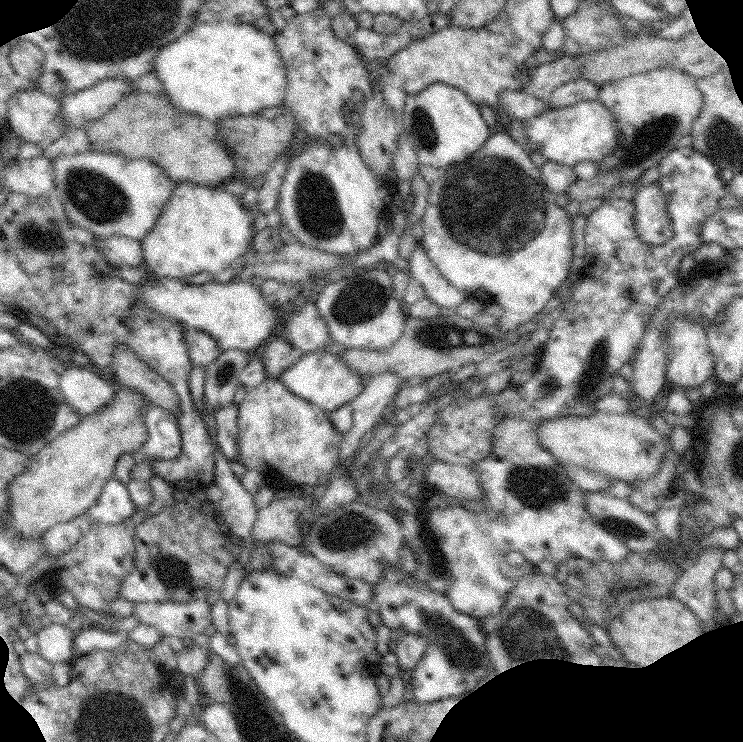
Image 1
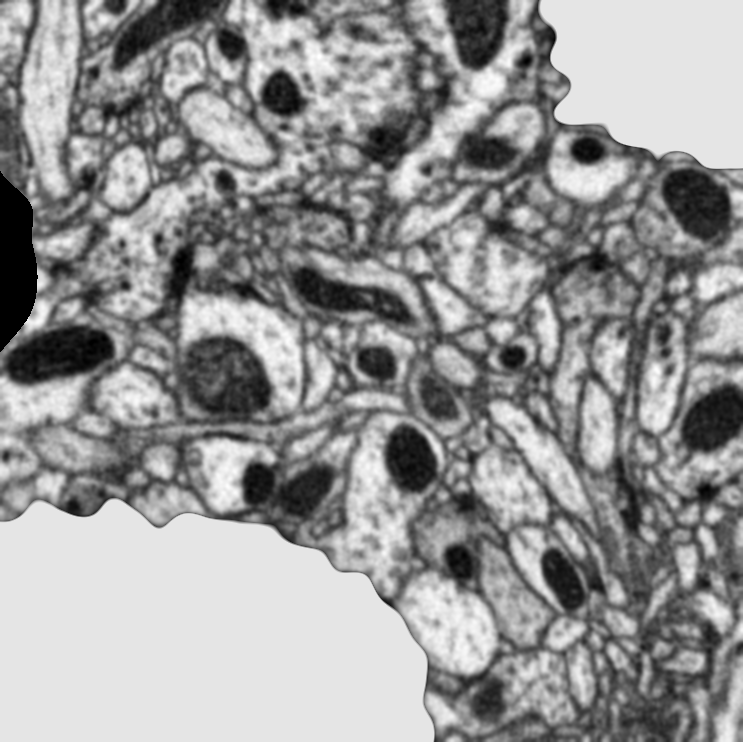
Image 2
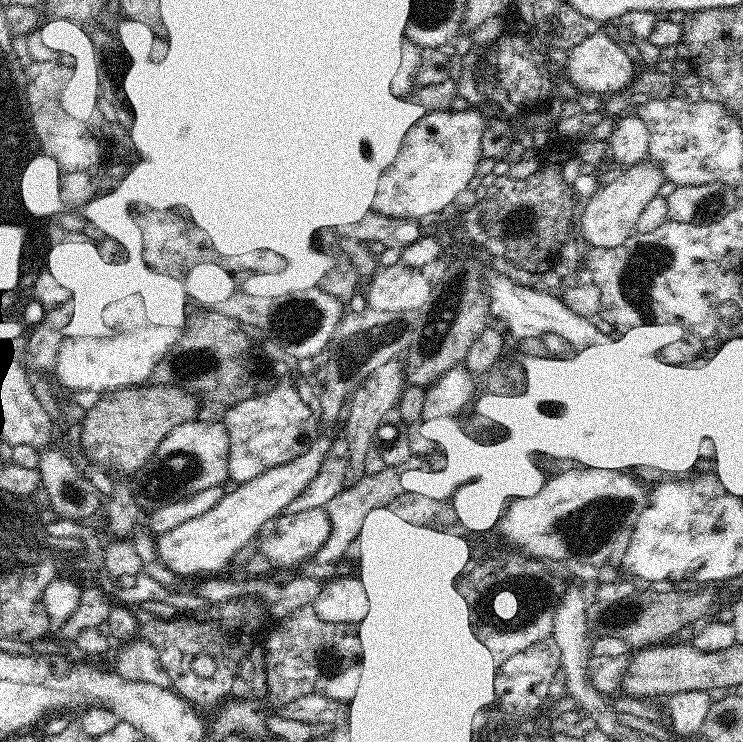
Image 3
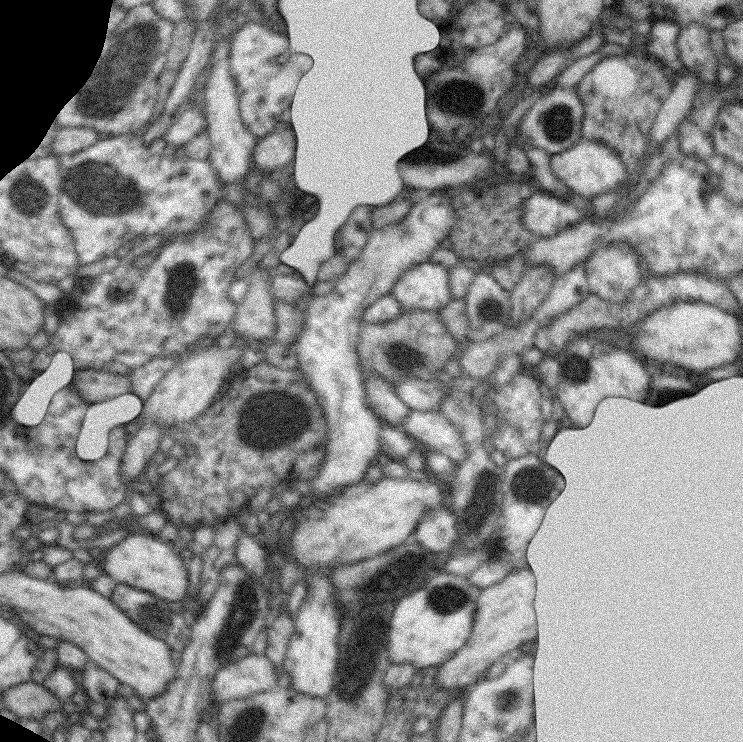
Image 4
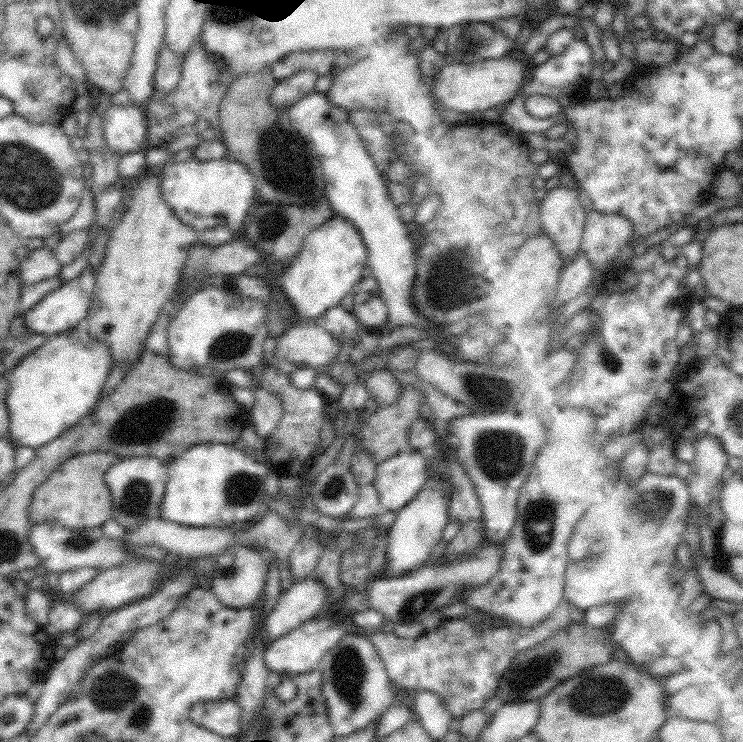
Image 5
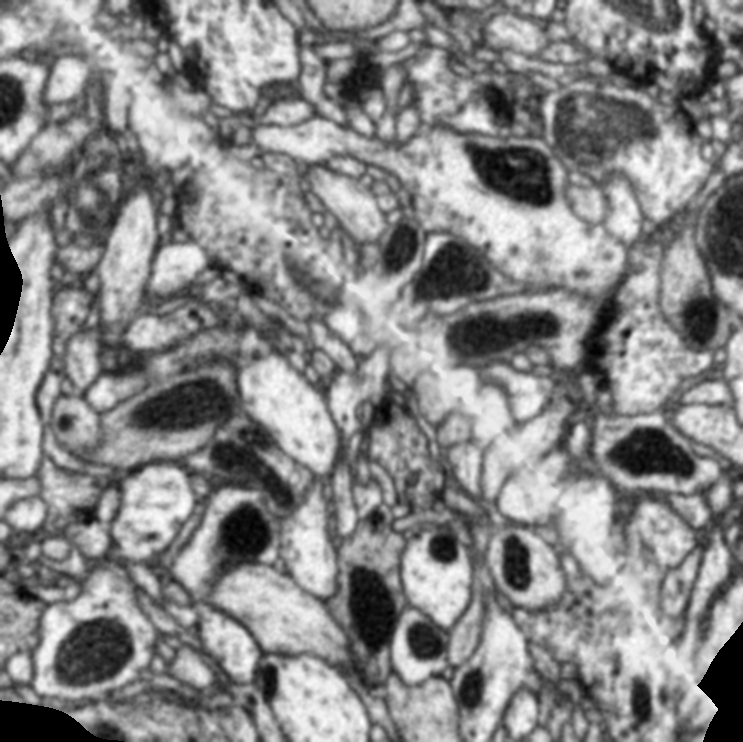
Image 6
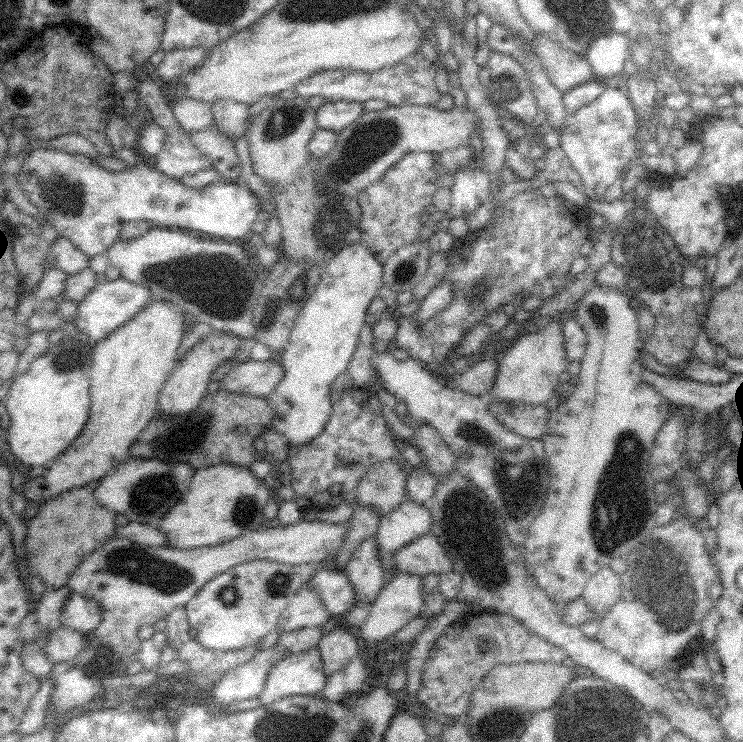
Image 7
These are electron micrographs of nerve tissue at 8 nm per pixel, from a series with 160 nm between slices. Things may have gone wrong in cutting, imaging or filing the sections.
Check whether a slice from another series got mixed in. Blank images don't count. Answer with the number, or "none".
none

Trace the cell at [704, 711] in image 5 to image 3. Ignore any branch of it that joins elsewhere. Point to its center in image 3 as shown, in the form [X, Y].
[714, 636]

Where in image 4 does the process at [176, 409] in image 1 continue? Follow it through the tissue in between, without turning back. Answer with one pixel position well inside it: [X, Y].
[614, 272]

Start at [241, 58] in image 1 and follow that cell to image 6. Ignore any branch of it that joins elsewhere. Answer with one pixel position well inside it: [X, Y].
[317, 709]

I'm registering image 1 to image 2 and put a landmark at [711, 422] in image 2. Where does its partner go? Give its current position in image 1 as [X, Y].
[22, 413]

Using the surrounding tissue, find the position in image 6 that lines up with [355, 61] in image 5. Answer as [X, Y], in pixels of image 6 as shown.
[56, 345]

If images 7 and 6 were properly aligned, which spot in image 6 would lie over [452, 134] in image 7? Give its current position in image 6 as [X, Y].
[135, 278]

